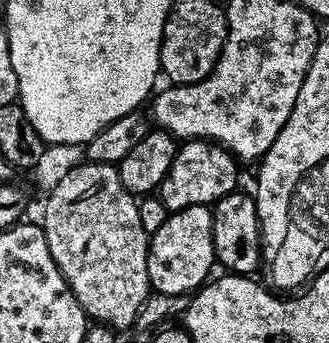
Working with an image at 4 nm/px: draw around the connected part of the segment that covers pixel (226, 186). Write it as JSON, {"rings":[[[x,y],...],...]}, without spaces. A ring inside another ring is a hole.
{"rings":[[[188,140],[179,147],[172,170],[164,178],[160,199],[167,213],[179,212],[188,206],[213,205],[214,201],[235,191],[238,184],[239,161],[234,153],[209,140]]]}

